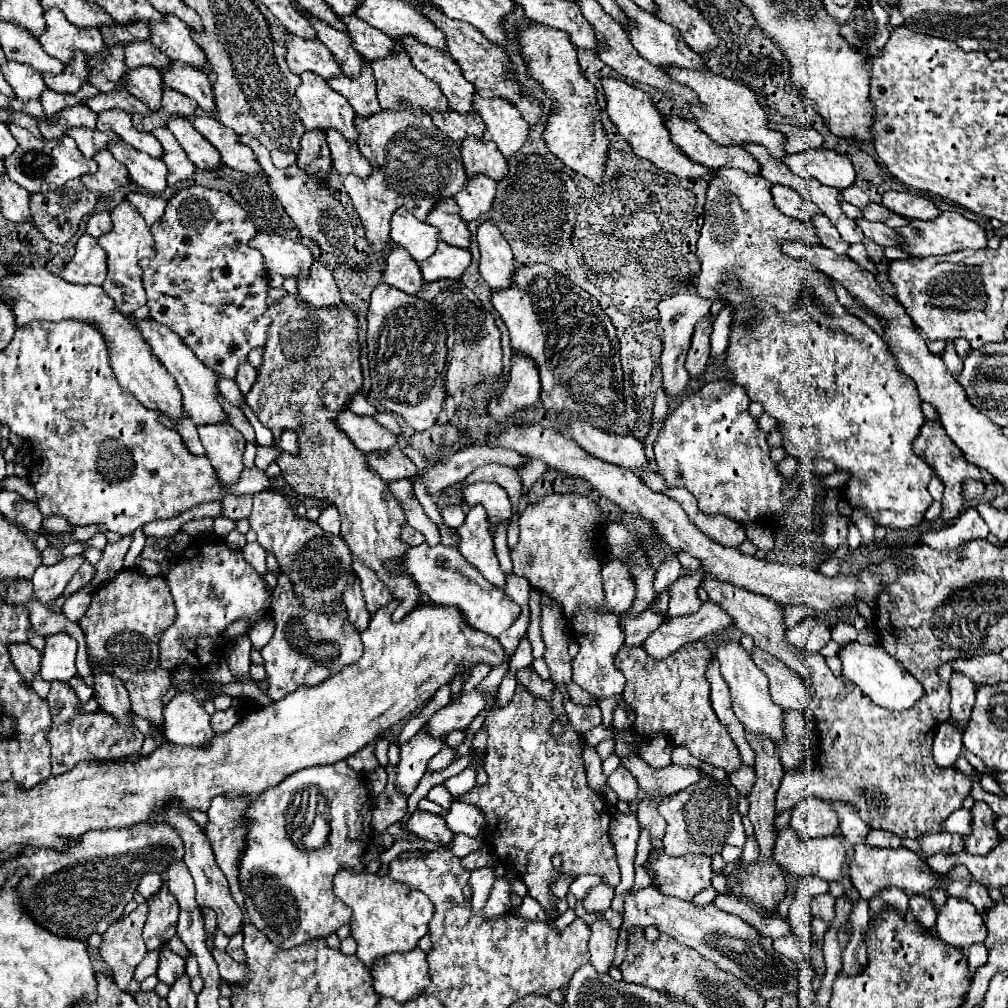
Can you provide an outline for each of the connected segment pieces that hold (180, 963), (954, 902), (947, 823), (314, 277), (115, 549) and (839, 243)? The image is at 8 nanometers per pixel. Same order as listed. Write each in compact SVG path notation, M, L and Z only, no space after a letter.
M164 948L160 952L160 966L158 966L158 972L156 972L160 982L172 986L172 982L176 982L176 978L180 978L184 974L186 974L186 960Z
M948 896L948 902L936 920L936 936L954 948L966 950L972 944L982 944L988 930L982 916L970 902Z
M954 810L948 820L944 820L942 832L950 832L950 834L970 834L970 810Z
M314 262L310 276L298 280L298 296L314 308L336 308L342 302L332 272L322 262Z
M122 536L118 542L108 544L102 552L102 560L96 564L96 576L92 578L92 586L104 586L106 580L110 582L114 578L114 574L118 574L118 570L122 568L122 560L124 554L128 552L132 544L132 536Z
M824 214L814 216L812 220L808 220L808 224L816 230L816 234L818 234L820 240L824 242L824 246L828 246L832 252L836 252L836 254L848 254L850 244L840 238L838 230L834 228L834 224L832 224Z

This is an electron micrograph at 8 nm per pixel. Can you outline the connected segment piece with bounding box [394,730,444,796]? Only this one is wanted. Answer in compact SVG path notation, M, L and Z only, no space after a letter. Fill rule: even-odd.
M420 730L414 738L406 742L406 746L400 746L400 762L394 766L396 772L396 788L400 788L400 794L410 796L420 778L426 772L428 760L440 750L442 738L432 738L424 730Z

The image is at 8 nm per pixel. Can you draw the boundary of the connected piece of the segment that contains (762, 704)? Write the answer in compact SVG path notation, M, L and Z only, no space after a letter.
M726 642L718 646L716 660L720 662L720 672L730 686L732 694L732 708L738 720L744 724L746 732L760 734L770 738L774 744L784 742L784 710L772 702L768 692L768 678L766 674L752 662L752 656L736 642Z

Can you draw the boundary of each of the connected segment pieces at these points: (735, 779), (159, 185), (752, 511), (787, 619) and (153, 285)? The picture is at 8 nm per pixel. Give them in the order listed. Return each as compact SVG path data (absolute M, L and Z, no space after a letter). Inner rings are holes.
M742 764L738 770L734 770L732 774L728 774L728 778L730 778L730 782L736 786L736 790L740 794L748 796L750 788L754 784L754 768L748 768L748 766Z
M126 142L112 144L110 152L118 162L122 162L128 168L132 182L136 182L140 188L152 194L162 194L166 190L168 170L162 160L154 160L152 156L128 146Z
M732 380L706 382L700 388L696 388L694 392L690 392L686 398L682 398L682 402L666 418L666 424L654 444L658 474L664 476L666 484L670 488L682 486L682 488L690 490L694 494L694 498L698 498L698 508L704 514L710 514L710 516L724 514L736 522L758 520L766 526L772 526L772 524L780 524L776 514L784 510L786 516L782 520L782 526L788 528L790 534L794 534L798 528L810 528L816 494L808 486L802 486L798 496L790 504L784 504L784 500L780 498L780 490L786 484L786 478L782 478L778 474L776 464L770 460L770 456L768 456L770 446L766 444L766 436L758 428L756 418L750 416L748 404L750 404L750 398L748 398L746 390Z
M784 606L782 608L782 620L784 620L784 626L790 628L790 626L796 626L802 618L806 618L810 612L810 606Z
M190 186L190 188L184 188L180 190L166 206L166 212L160 220L154 222L154 226L150 228L152 236L154 236L154 248L156 248L156 256L150 258L150 260L142 260L140 262L140 268L142 268L142 284L144 284L144 290L146 290L146 296L148 296L148 302L146 306L150 308L150 318L154 322L160 322L164 326L168 326L170 330L174 330L182 342L208 366L212 368L214 372L218 372L220 376L224 378L234 378L236 372L238 372L238 366L248 362L248 352L254 350L254 348L260 348L266 344L266 336L268 336L268 318L264 316L266 310L268 310L268 276L266 276L266 270L262 266L262 254L260 250L252 248L250 246L250 240L256 236L258 228L254 226L254 222L250 220L250 216L244 212L244 208L234 200L230 198L228 194L220 192L220 190L210 190L210 188L202 188L202 186Z

